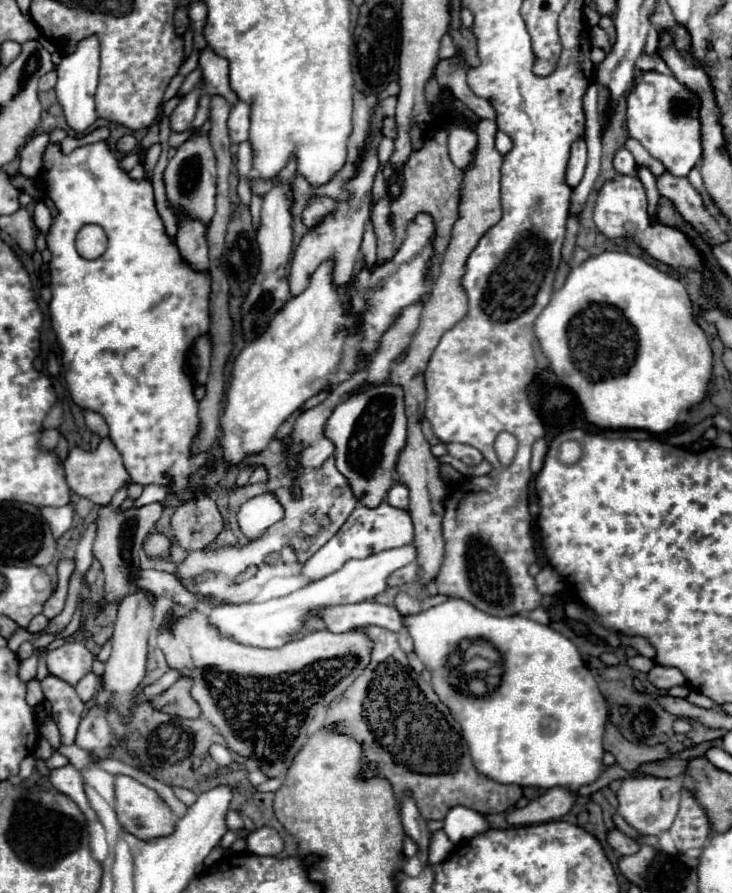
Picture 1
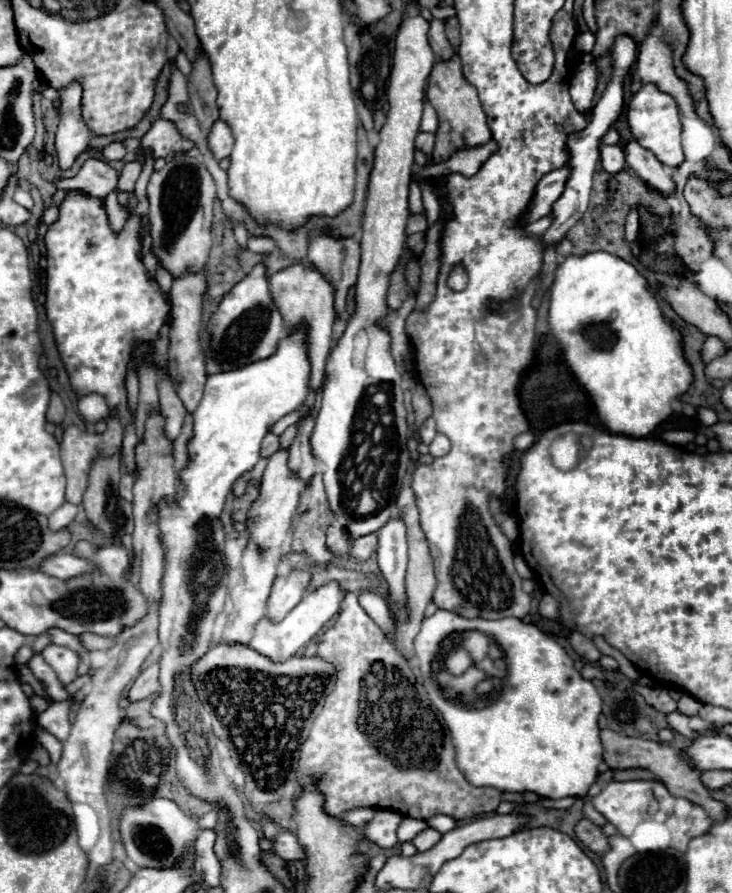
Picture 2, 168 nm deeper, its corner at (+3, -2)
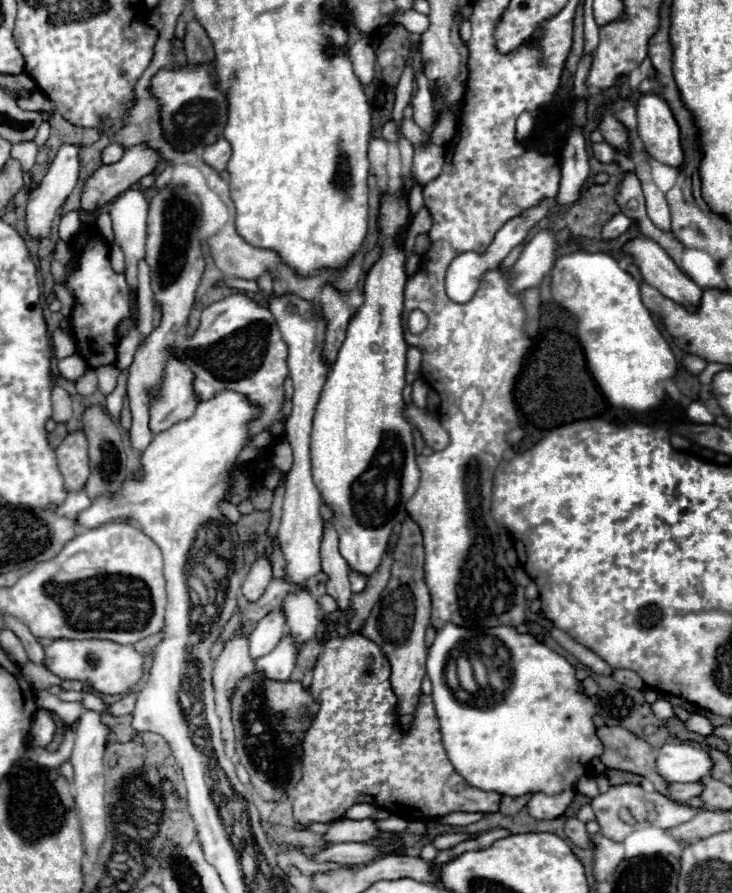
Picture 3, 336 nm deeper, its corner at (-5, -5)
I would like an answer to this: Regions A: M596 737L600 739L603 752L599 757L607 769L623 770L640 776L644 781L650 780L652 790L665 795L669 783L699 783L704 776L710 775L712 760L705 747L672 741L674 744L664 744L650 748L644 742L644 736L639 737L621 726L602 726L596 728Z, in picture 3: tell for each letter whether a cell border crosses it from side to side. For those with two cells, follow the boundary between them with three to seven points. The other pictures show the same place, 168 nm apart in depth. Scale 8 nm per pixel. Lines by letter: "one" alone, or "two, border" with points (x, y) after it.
A: two, border (656, 748), (655, 771), (669, 782)

